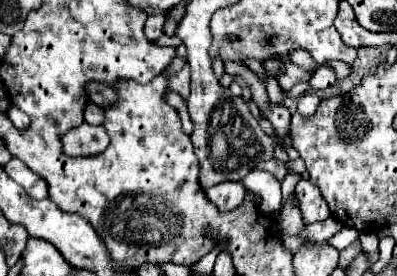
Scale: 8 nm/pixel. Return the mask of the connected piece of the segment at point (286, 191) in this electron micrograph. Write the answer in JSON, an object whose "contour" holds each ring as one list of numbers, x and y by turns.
{"contour":[[287,174,287,176,285,176,285,180,283,180,283,184,281,184,281,188,283,188,283,200,281,200,281,204,285,204,287,198,295,192,297,182,299,182,299,176,297,176,297,178,295,178,293,174]]}

